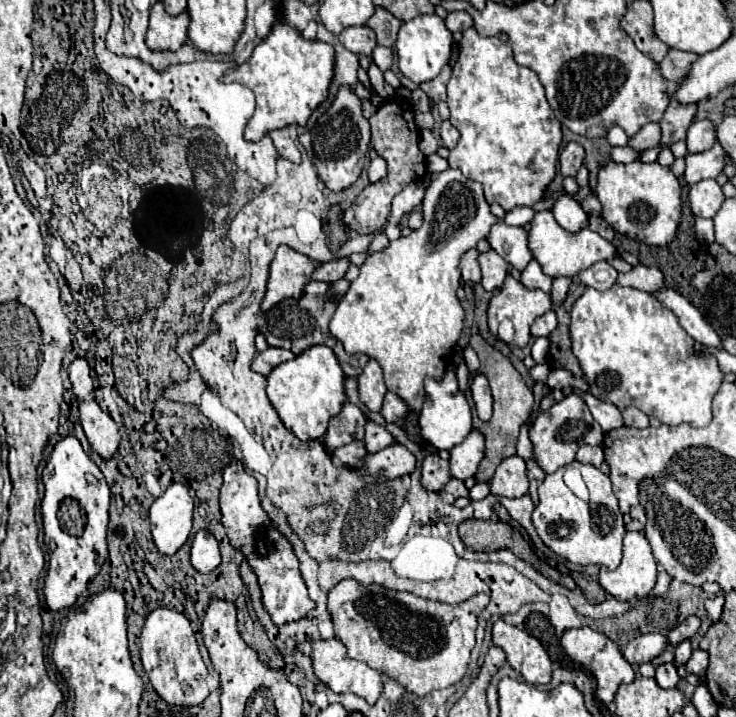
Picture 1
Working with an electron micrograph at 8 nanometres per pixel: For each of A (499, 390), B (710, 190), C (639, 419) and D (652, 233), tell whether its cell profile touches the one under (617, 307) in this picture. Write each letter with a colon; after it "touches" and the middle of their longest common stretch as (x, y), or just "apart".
A: apart
B: apart
C: touches (637, 408)
D: apart

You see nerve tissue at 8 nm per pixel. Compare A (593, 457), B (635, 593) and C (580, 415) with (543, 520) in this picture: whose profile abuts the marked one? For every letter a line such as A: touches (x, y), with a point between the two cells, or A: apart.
A: touches (587, 463)
B: touches (611, 569)
C: touches (561, 467)

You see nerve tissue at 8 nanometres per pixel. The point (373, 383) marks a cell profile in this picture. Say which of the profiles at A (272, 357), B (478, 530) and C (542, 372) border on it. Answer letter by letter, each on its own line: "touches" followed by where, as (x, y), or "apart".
A: apart
B: apart
C: apart

